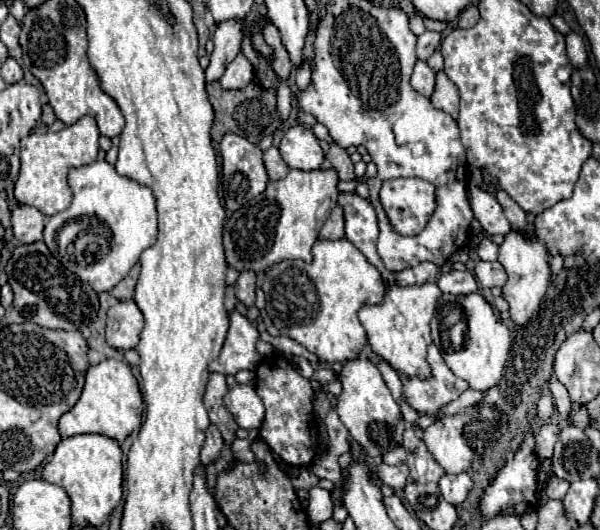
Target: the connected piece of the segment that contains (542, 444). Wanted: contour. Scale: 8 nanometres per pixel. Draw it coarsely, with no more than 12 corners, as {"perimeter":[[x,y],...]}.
{"perimeter":[[545,423],[535,435],[535,451],[541,459],[553,455],[559,427]]}

